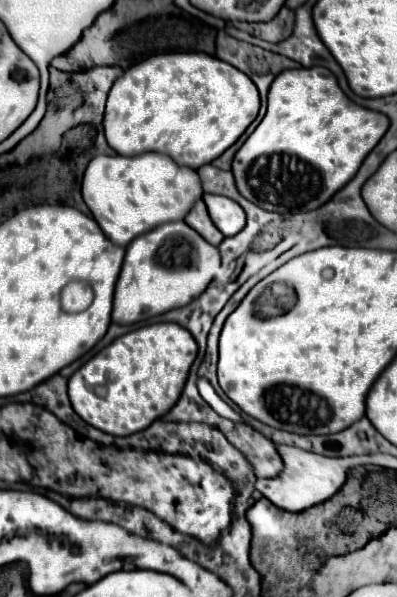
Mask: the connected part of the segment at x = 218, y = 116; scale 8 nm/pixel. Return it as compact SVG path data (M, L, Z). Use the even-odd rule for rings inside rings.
M168 52L132 65L114 81L106 103L104 131L108 145L120 155L156 151L172 157L182 167L198 169L220 157L256 119L258 109L260 97L256 85L236 67L202 52Z

